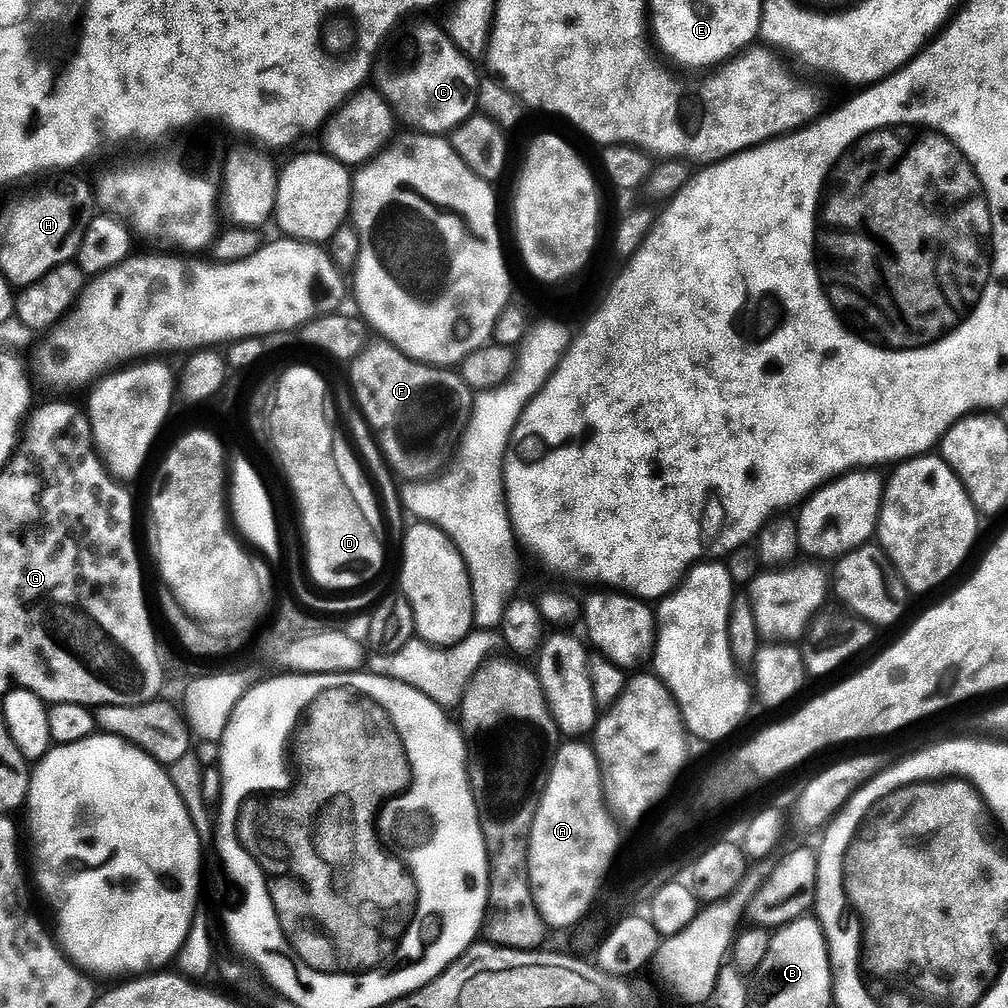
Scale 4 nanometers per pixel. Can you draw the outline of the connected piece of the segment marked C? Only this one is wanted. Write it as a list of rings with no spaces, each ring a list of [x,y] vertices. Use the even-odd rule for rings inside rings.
[[[441,38],[436,48],[415,50],[412,64],[384,64],[379,63],[374,70],[374,88],[386,98],[393,112],[401,121],[404,120],[417,133],[433,138],[444,138],[462,126],[466,118],[477,115],[478,90],[481,77],[476,76],[477,65],[456,49],[451,40]]]

